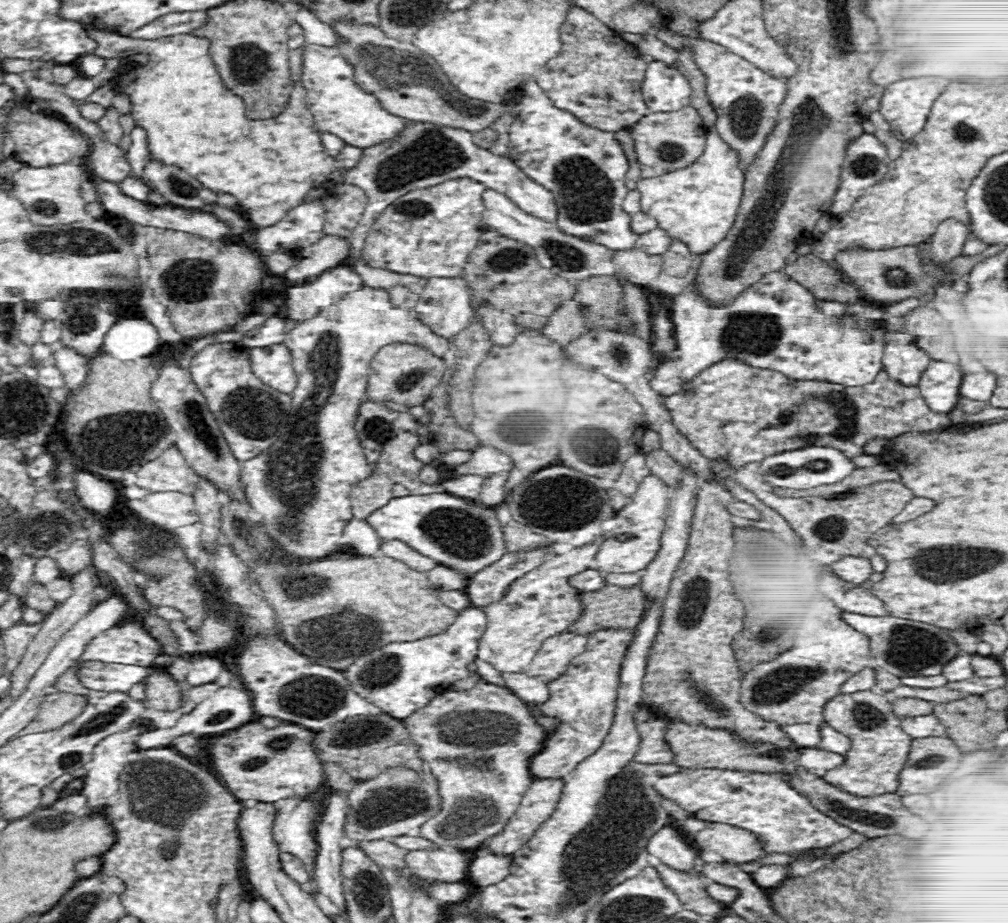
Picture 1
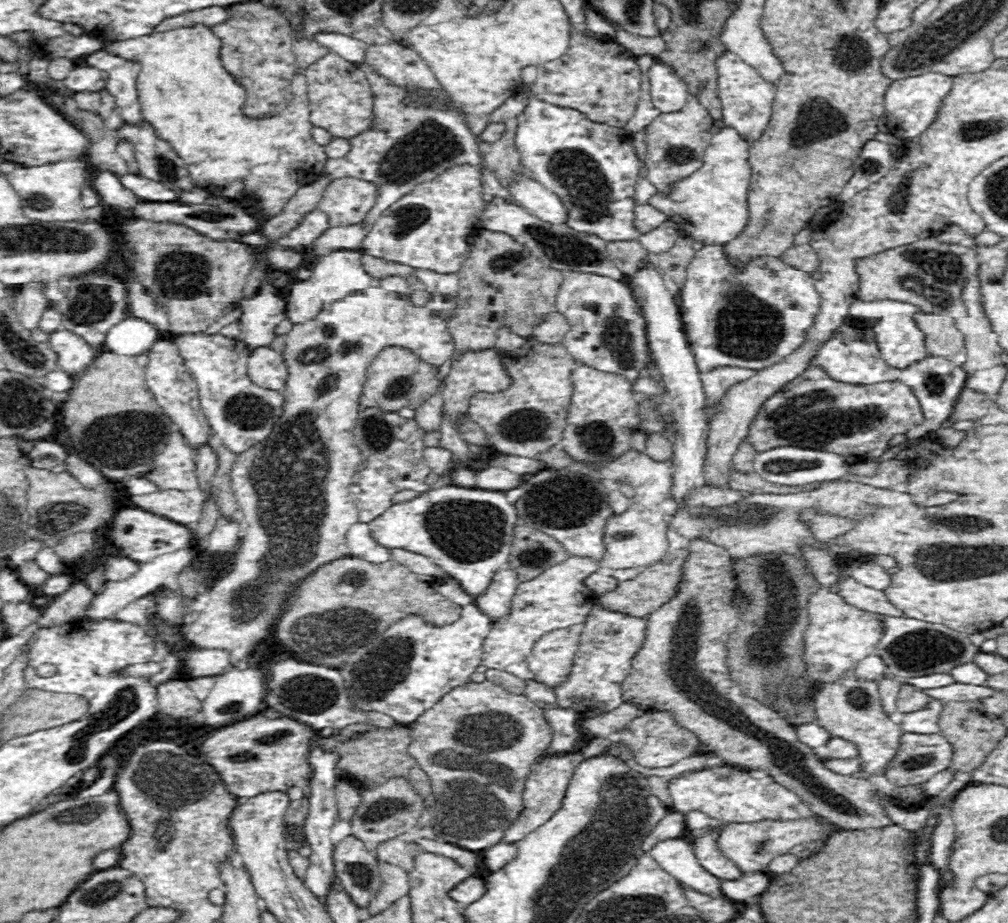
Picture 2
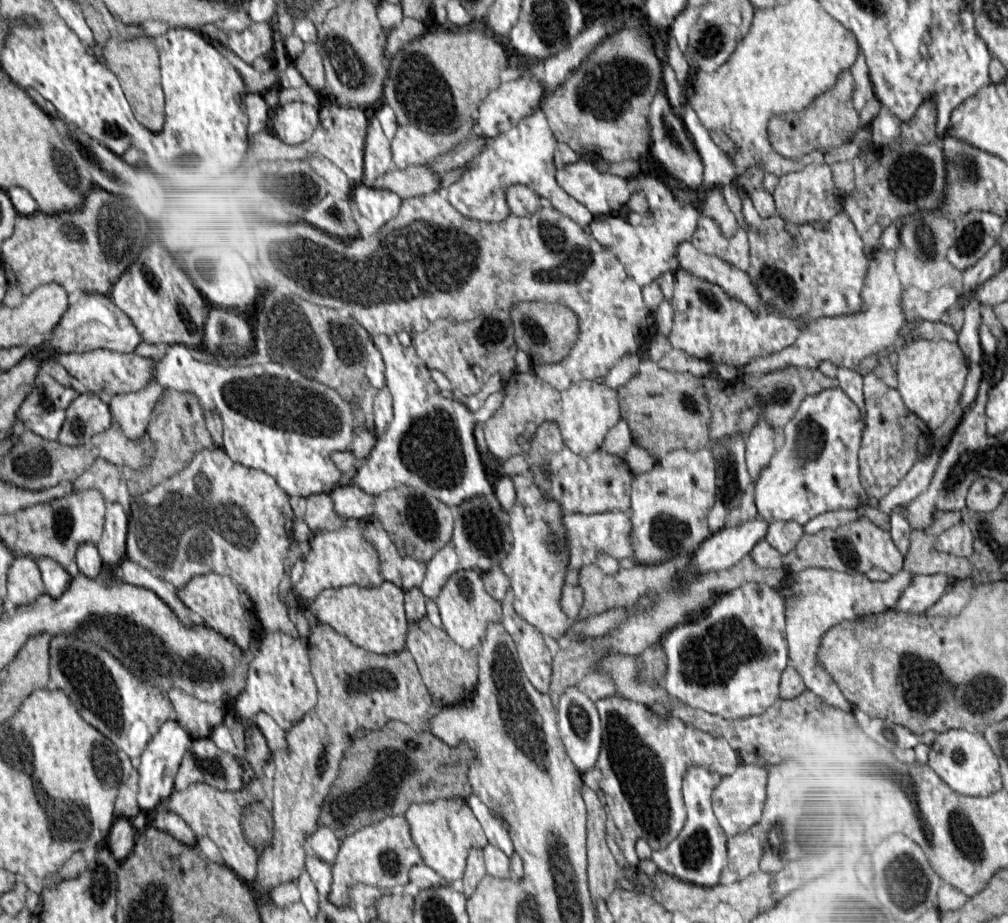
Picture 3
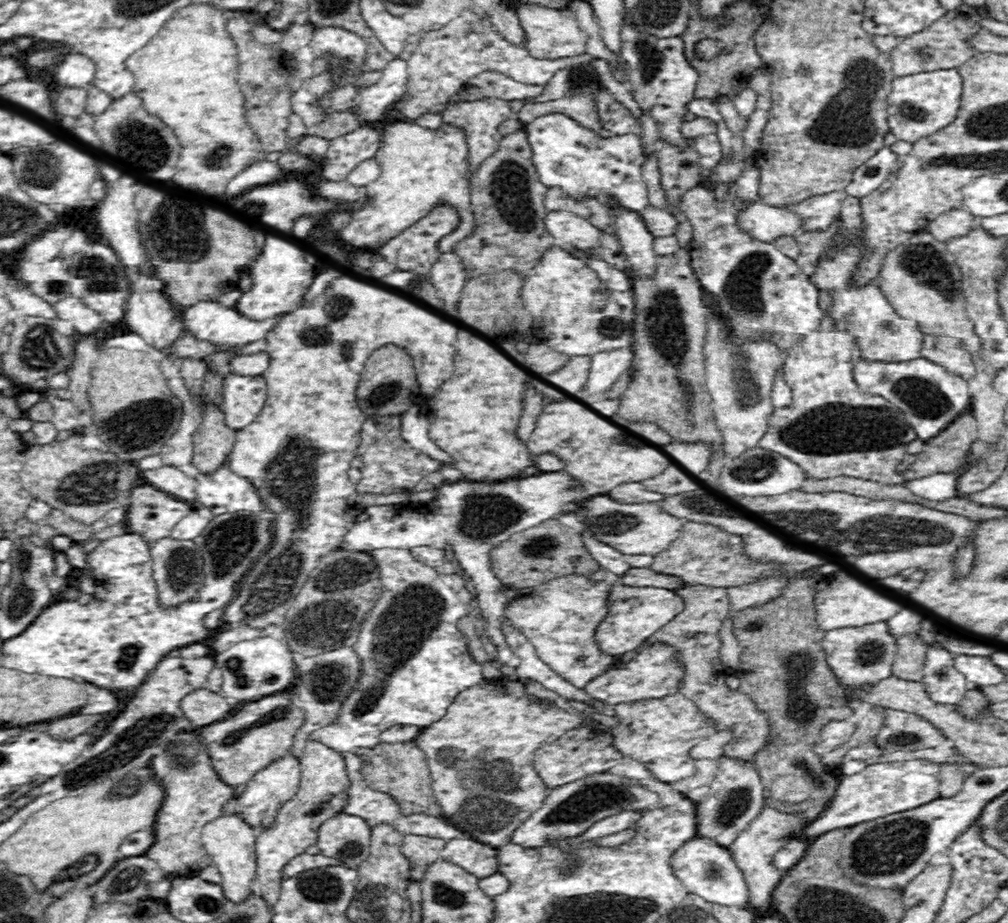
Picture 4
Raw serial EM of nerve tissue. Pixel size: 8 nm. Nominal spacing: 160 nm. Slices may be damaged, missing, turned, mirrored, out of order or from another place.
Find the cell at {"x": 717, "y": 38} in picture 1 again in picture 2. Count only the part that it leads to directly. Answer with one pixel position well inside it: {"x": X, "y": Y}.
{"x": 743, "y": 36}

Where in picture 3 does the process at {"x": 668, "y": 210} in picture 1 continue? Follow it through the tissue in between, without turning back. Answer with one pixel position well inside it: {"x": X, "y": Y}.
{"x": 824, "y": 599}

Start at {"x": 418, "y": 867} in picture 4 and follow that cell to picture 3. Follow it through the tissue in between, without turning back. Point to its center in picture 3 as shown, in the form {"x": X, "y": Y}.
{"x": 103, "y": 476}

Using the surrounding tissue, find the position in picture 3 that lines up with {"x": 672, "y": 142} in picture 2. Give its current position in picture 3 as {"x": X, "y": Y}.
{"x": 857, "y": 535}

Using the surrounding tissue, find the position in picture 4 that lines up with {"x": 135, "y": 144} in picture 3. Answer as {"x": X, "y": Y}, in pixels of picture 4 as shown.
{"x": 99, "y": 724}

